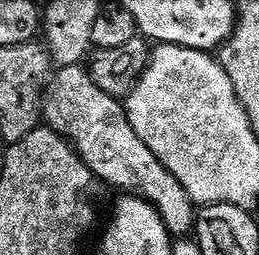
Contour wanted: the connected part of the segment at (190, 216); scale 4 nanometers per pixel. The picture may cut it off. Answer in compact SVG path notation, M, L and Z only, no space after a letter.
M86 66L60 67L54 72L43 96L42 122L75 148L75 152L85 161L85 165L95 174L100 184L108 183L109 186L116 187L119 193L136 195L138 199L152 203L172 236L187 237L194 232L197 222L196 204L191 202L185 189L181 189L181 183L157 161L157 157L153 157L153 153L149 153L141 137L133 133L133 125L129 125L126 106L109 93L105 93L103 89L97 89Z

